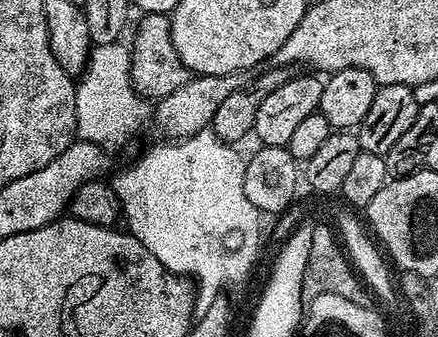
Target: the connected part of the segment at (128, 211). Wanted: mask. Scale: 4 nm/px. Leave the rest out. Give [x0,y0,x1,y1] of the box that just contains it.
[111,129,263,312]

